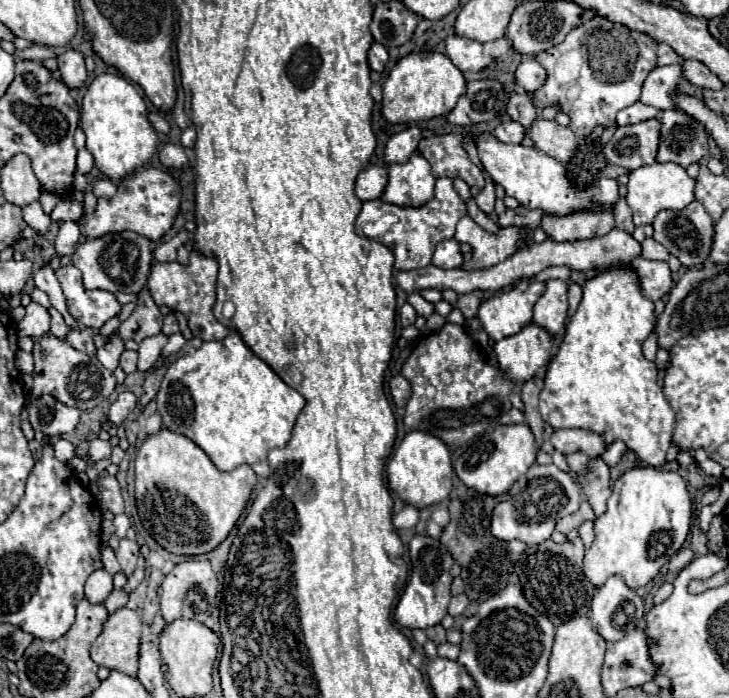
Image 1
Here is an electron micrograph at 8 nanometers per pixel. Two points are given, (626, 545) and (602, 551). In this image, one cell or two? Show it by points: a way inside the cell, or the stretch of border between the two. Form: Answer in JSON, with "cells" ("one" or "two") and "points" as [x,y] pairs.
{"cells":"one","points":[[614,546]]}

